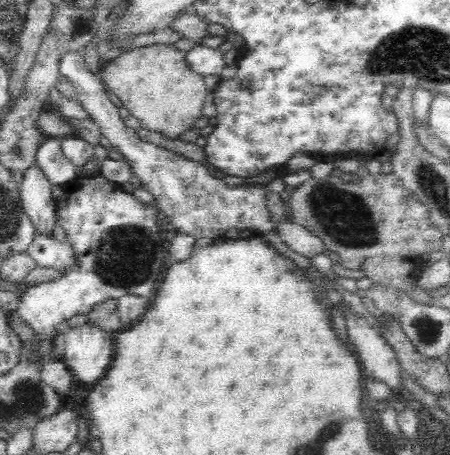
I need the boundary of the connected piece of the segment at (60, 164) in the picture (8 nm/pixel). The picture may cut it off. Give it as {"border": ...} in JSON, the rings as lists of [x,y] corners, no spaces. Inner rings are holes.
{"border":[[[44,137],[37,150],[35,163],[45,174],[45,178],[52,184],[69,183],[79,174],[75,171],[75,164],[62,154],[62,140],[55,137]]]}

